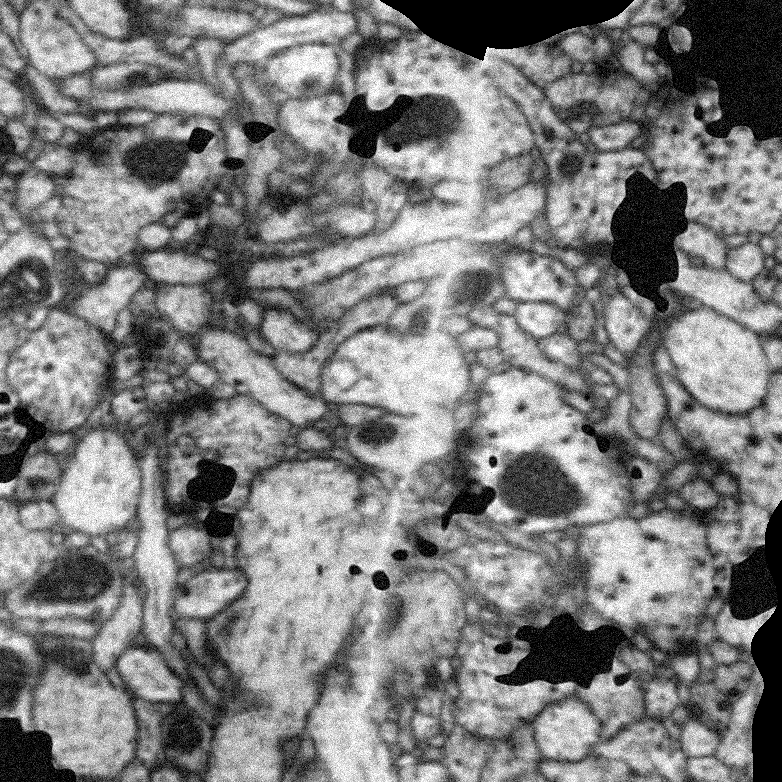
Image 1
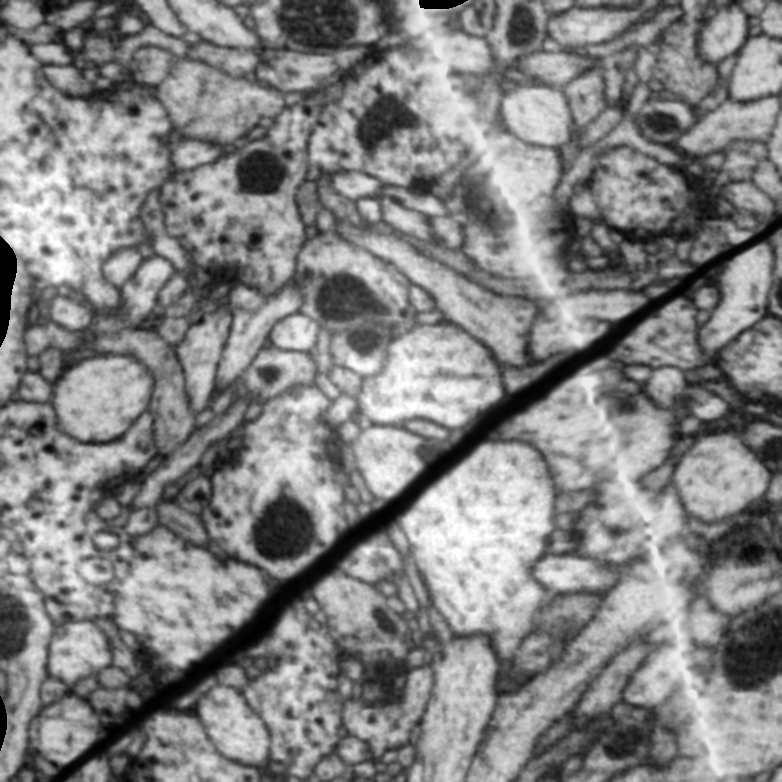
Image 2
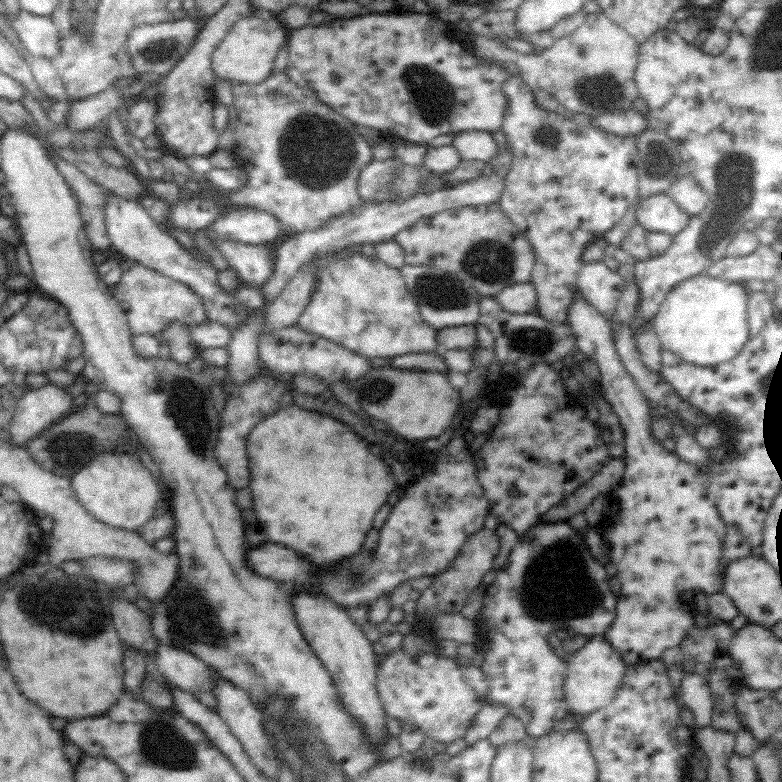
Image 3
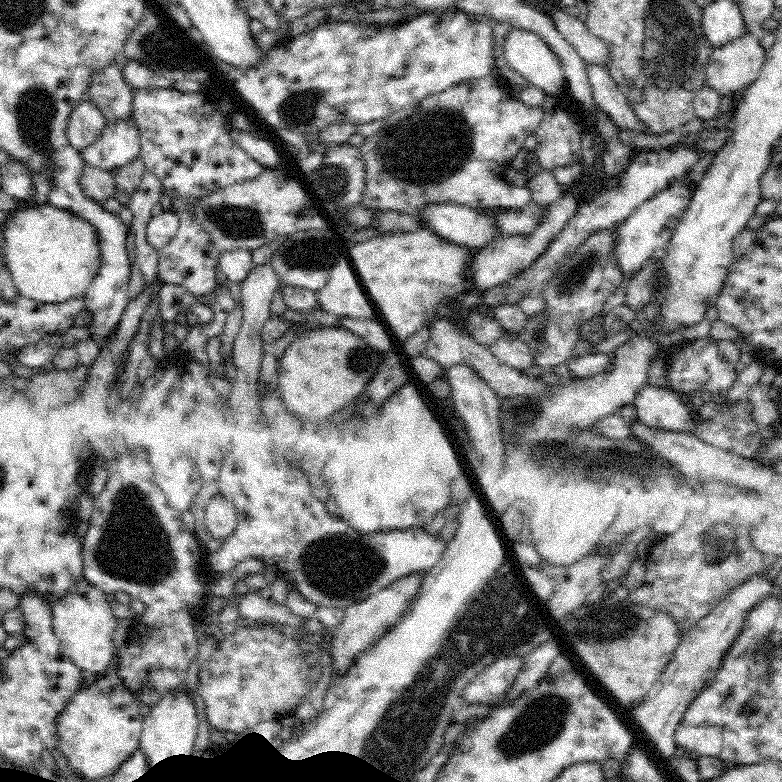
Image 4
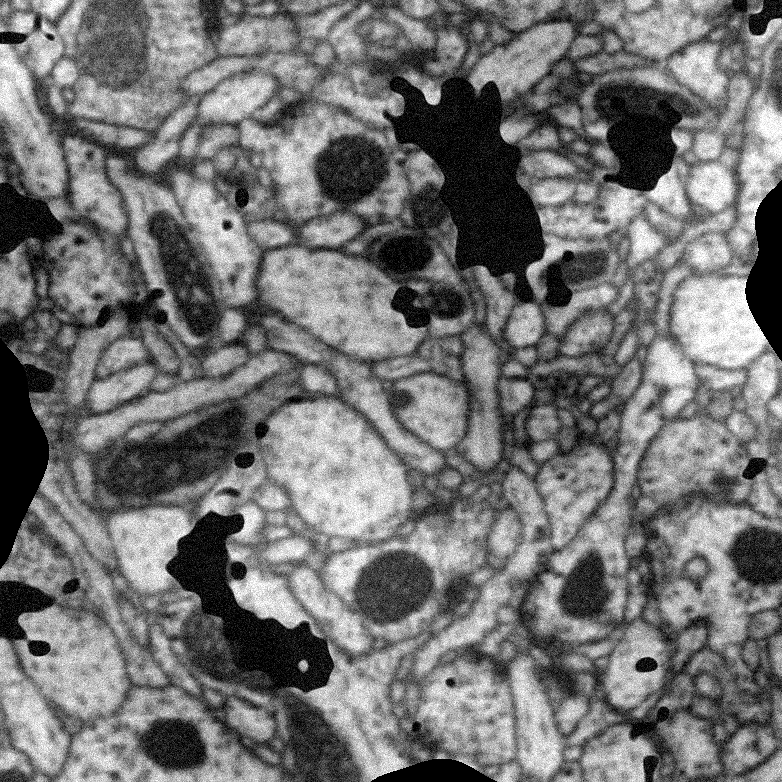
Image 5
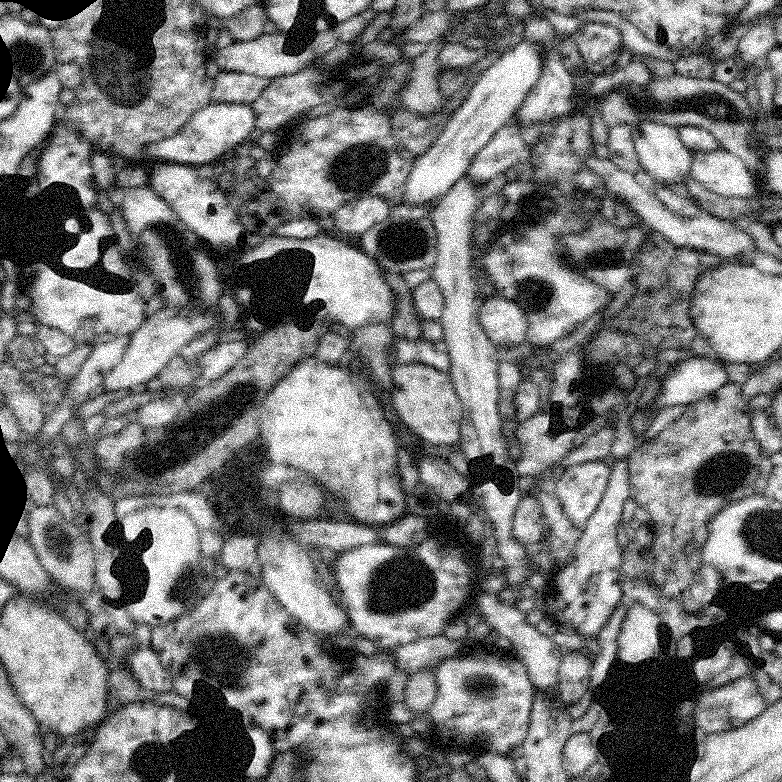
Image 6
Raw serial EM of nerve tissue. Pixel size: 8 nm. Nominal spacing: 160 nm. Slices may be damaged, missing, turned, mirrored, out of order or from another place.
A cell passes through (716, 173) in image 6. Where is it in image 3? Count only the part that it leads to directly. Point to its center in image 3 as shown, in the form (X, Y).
(688, 194)

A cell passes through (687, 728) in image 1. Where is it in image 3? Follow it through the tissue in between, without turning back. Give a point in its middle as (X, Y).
(695, 690)

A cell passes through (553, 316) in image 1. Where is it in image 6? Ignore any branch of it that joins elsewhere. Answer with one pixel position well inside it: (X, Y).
(504, 321)

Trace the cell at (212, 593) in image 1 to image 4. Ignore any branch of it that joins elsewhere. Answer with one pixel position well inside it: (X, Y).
(278, 520)

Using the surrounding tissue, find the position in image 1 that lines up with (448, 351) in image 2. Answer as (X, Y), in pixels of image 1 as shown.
(367, 342)

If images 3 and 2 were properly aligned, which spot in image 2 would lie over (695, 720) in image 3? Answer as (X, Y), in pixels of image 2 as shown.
(122, 763)

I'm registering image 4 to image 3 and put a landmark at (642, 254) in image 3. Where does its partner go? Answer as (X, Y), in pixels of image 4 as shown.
(119, 198)

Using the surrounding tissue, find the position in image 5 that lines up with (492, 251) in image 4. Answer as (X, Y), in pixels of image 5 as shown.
(265, 259)

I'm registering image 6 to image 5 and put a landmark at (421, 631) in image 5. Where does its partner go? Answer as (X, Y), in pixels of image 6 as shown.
(434, 631)

